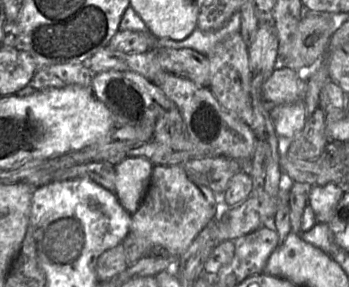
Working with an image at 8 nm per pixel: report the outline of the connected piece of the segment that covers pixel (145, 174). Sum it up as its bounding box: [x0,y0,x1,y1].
[114,156,154,215]

